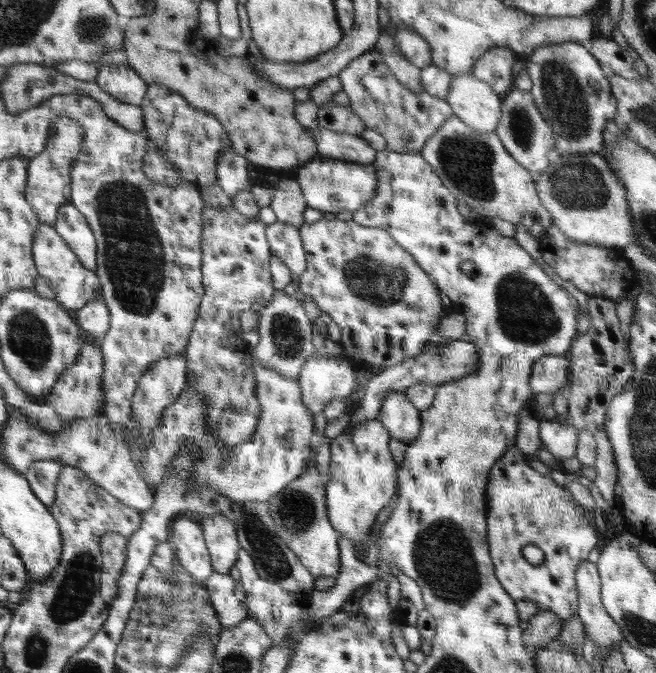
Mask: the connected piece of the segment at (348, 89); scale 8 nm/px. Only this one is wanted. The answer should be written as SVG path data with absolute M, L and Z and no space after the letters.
M376 46L354 58L337 77L342 81L342 90L349 96L350 108L363 120L366 128L382 135L387 148L394 152L420 153L426 140L453 115L446 98L432 96L426 91L415 93L402 86L384 64Z

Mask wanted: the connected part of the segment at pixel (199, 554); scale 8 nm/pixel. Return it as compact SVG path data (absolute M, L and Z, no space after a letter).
M180 518L172 524L171 532L170 542L178 561L192 575L192 579L205 582L213 570L201 524L190 518Z

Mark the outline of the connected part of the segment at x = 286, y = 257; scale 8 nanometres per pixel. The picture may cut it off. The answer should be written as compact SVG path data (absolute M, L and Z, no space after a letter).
M276 221L265 226L265 234L271 253L278 256L292 273L302 275L307 265L299 228Z

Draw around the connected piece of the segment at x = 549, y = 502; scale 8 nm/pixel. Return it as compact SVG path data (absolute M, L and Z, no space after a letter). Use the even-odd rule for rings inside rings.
M516 446L510 447L500 456L490 469L486 481L487 539L496 578L516 602L534 601L538 612L554 611L564 624L566 619L577 614L575 569L587 560L588 554L594 550L598 542L595 526L584 522L582 513L585 509L577 505L569 490L565 486L557 486L553 477L542 468L530 464ZM527 544L534 544L544 552L544 560L541 564L531 564L524 558L522 548Z

